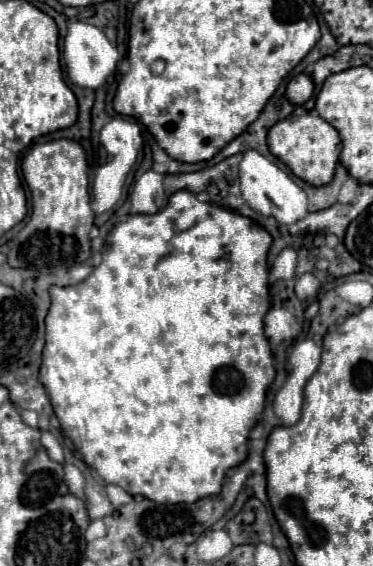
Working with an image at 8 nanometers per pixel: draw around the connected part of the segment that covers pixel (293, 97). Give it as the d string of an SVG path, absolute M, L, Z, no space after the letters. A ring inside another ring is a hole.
M305 73L293 77L285 89L285 97L293 105L303 105L311 97L311 93L313 93L313 83L311 83L311 77Z

